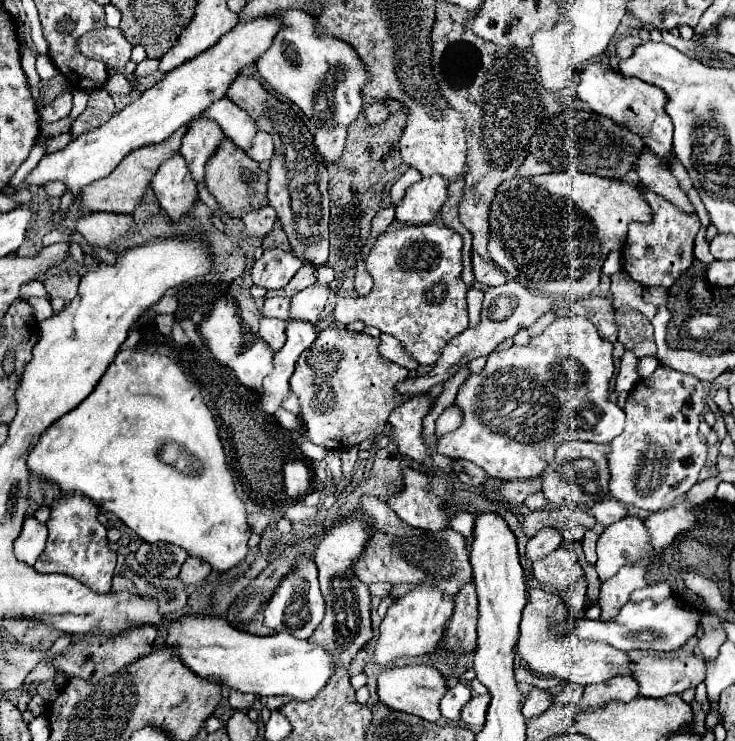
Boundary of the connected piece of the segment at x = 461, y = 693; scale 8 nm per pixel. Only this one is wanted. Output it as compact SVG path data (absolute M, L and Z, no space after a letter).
M456 684L454 688L448 688L446 696L440 702L440 712L448 722L460 722L460 710L464 704L472 698L472 692L466 684Z

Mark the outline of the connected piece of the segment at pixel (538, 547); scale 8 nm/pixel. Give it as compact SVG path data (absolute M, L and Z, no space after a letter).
M544 528L536 536L532 536L526 544L526 558L536 562L548 556L552 550L556 550L562 542L562 534L554 528Z

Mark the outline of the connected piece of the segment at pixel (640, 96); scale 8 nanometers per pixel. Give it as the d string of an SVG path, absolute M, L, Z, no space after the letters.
M590 64L586 70L580 72L580 86L578 86L578 96L582 102L586 102L592 112L600 116L608 116L612 122L628 128L630 132L638 134L642 142L648 146L650 152L666 160L666 164L674 162L674 152L672 152L672 120L666 112L666 102L668 96L664 90L644 84L642 80L630 80L630 78L620 78L618 72L614 72L610 66L604 64Z

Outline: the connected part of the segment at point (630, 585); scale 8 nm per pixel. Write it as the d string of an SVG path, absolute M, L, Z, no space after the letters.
M636 564L634 568L622 568L612 580L602 584L600 598L598 598L598 606L602 612L598 620L602 622L612 620L620 612L620 608L628 602L630 592L644 586L648 586L644 564Z

